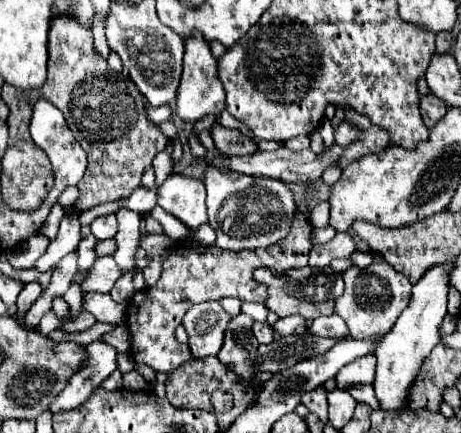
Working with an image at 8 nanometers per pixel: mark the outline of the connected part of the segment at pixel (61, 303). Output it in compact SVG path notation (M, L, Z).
M56 296L54 300L52 300L52 310L54 310L54 314L60 318L60 322L70 322L70 316L68 316L68 302L62 298L62 296Z

